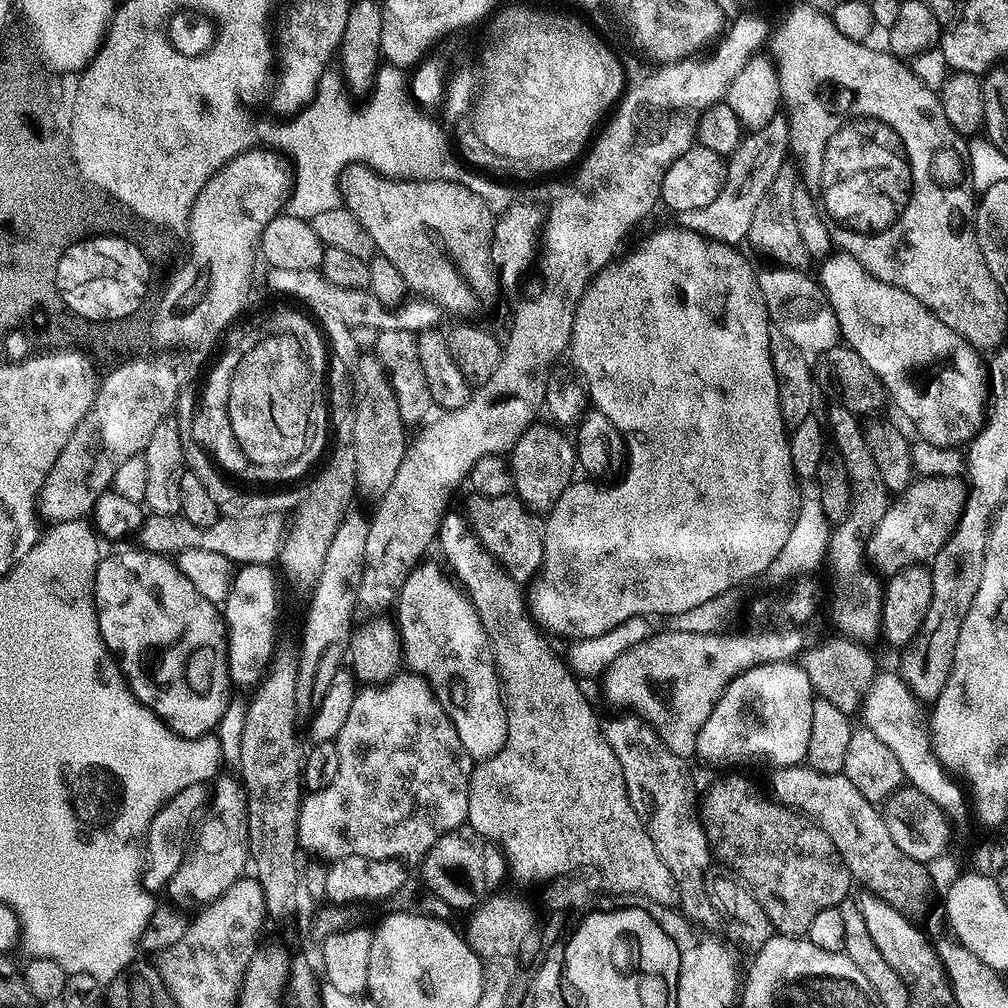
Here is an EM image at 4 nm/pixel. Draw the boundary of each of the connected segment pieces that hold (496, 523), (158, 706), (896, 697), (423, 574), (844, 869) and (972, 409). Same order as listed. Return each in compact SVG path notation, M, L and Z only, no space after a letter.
M475 494L469 497L466 523L471 534L516 579L517 584L527 585L542 566L546 542L544 520L531 512L515 494L502 498L486 498Z
M135 551L105 555L96 568L94 595L98 626L132 695L163 720L166 727L197 740L217 727L229 701L228 630L221 609L198 592L175 559L159 556L157 552Z
M880 670L869 682L868 688L864 691L863 699L859 703L859 723L868 728L870 734L874 734L883 745L890 746L890 750L894 753L894 758L898 758L898 766L902 766L902 774L905 781L911 787L922 790L922 794L926 794L926 798L930 798L939 808L944 809L945 813L952 814L952 811L960 804L961 787L959 790L956 786L957 781L949 773L945 772L944 768L937 762L936 756L933 755L929 729L926 727L925 721L924 724L920 721L920 712L916 707L918 707L917 701L913 699L908 689L905 688L904 682L899 675L895 671L884 672L884 670Z
M428 563L417 566L408 575L400 591L398 627L402 641L402 656L411 671L423 676L432 685L434 695L449 715L450 722L454 724L454 730L458 730L458 738L465 752L473 761L488 760L494 754L498 754L498 750L502 750L508 729L504 697L500 695L500 679L496 673L492 647L471 600L451 579L448 581L440 573L438 565Z
M724 776L721 780L716 780L708 788L708 793L704 796L704 801L699 801L698 815L700 824L704 827L705 838L708 839L709 849L717 861L721 860L726 867L732 872L737 872L746 885L747 891L751 892L752 897L758 902L758 906L762 906L762 910L766 910L766 918L770 918L773 929L781 936L803 937L810 930L810 922L822 910L827 908L838 908L842 901L849 899L851 888L854 888L854 881L848 872L848 867L842 862L842 858L838 854L838 850L834 846L834 842L830 842L830 838L826 838L826 834L817 824L812 823L806 816L792 811L791 808L781 806L775 799L763 796L754 785L748 780L743 780L740 776Z
M832 254L823 261L819 283L828 297L830 306L838 318L843 343L852 348L874 370L874 374L884 384L887 399L896 403L896 408L916 427L916 432L928 444L936 448L948 448L951 444L963 445L971 441L986 423L986 406L990 396L990 372L980 361L981 353L973 348L946 322L938 322L932 312L914 294L898 290L868 273L853 256Z

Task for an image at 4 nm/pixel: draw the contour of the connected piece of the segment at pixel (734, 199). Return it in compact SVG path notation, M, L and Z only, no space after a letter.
M777 114L758 131L748 132L731 156L727 157L724 189L718 198L714 198L714 202L702 210L679 213L679 223L692 232L701 232L723 244L743 245L748 238L750 222L754 219L754 210L758 210L758 202L762 202L762 197L770 190L770 182L774 182L778 170L782 170L789 156L788 122L783 115Z

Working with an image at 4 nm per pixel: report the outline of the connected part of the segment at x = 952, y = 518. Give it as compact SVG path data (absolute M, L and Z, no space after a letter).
M936 476L913 479L908 489L889 503L886 514L882 514L878 526L872 531L866 553L871 567L890 577L895 572L917 567L921 562L931 562L960 524L969 497L969 485L956 476L944 476L941 480Z

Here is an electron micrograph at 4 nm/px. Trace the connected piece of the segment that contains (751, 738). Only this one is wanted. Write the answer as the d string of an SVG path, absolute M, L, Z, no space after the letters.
M777 662L775 664L763 664L757 668L746 670L738 678L734 678L730 682L730 686L718 698L718 702L714 706L714 710L710 710L710 718L706 718L706 722L702 726L702 730L696 739L696 756L699 759L709 760L710 763L716 764L719 760L752 760L757 756L760 760L769 760L772 766L776 768L791 768L800 766L805 763L808 754L808 742L810 736L810 714L812 713L812 702L814 693L809 686L808 680L805 678L803 669L794 662Z

